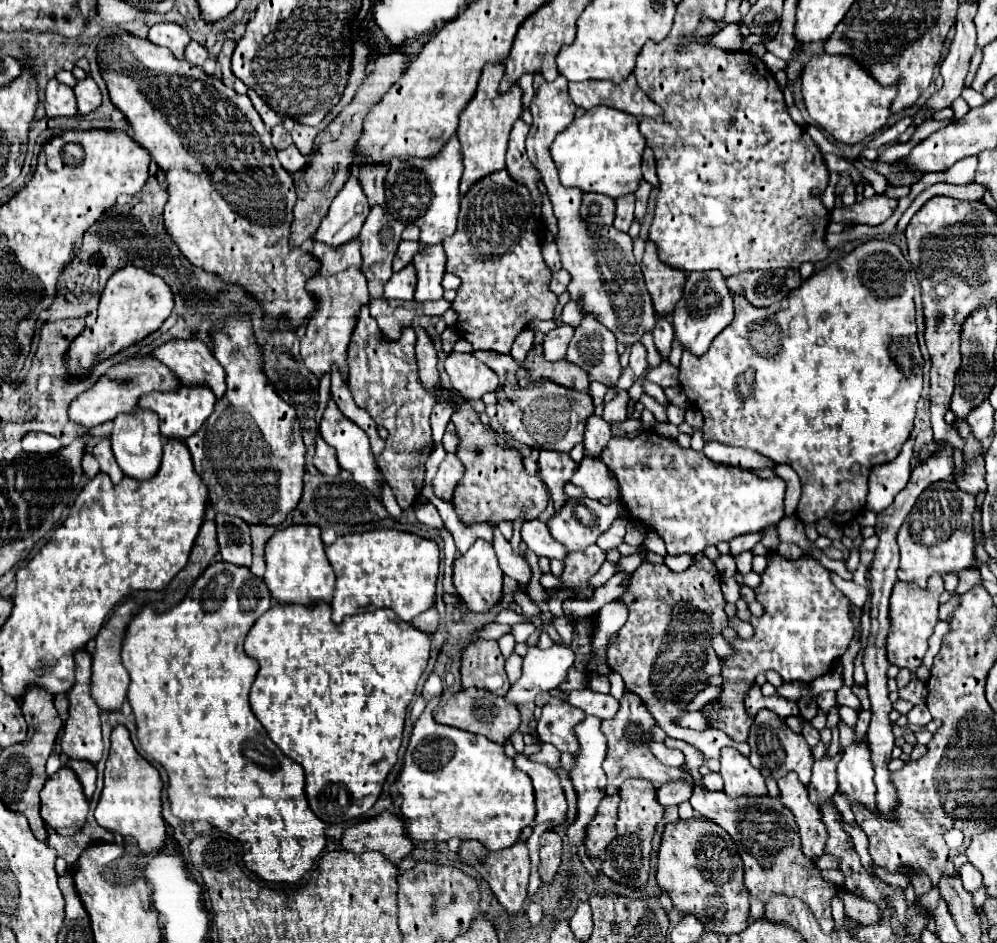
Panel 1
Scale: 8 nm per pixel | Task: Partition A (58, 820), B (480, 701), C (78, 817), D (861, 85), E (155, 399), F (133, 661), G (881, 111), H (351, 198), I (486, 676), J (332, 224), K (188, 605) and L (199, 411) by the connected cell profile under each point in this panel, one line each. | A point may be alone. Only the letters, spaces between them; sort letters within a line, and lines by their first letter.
A C
B
D G
E L
F K
H J
I

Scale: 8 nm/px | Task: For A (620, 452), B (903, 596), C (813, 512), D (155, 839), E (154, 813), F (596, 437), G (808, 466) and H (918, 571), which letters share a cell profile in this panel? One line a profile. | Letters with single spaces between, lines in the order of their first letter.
A
B
C G
D E
F
H

